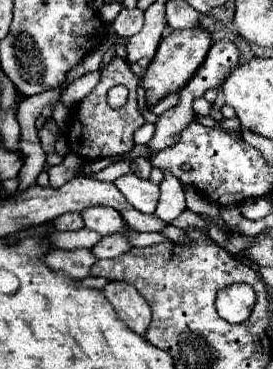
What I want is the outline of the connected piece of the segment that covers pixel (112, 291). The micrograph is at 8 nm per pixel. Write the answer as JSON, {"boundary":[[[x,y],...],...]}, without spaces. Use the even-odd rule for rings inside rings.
{"boundary":[[[111,281],[103,287],[103,293],[115,307],[119,319],[123,319],[129,329],[139,335],[147,333],[151,323],[151,309],[133,285],[127,285],[123,281]]]}

